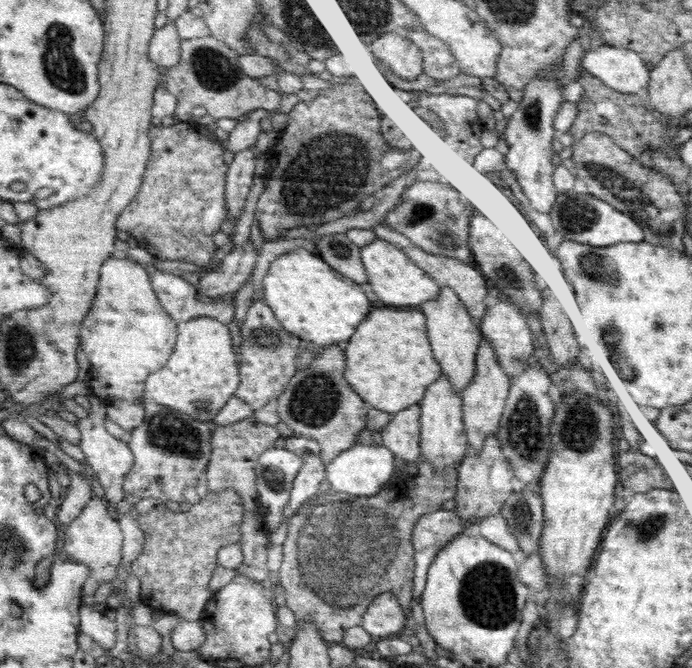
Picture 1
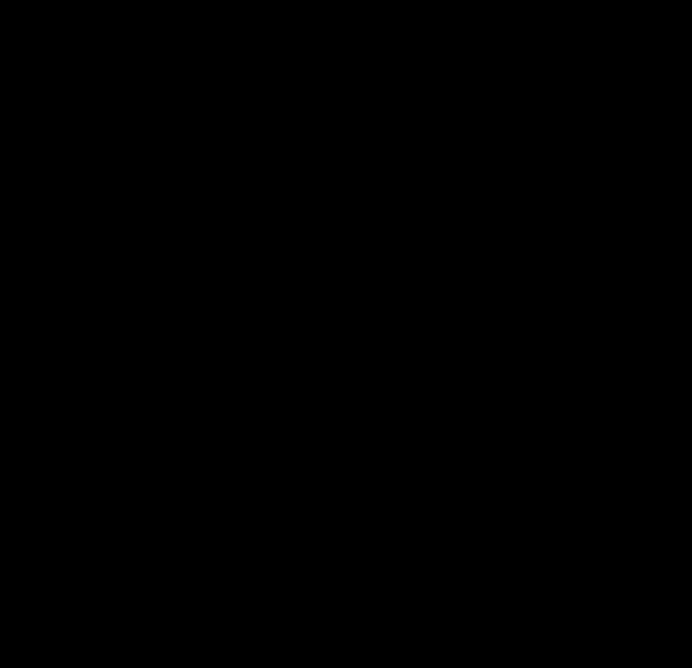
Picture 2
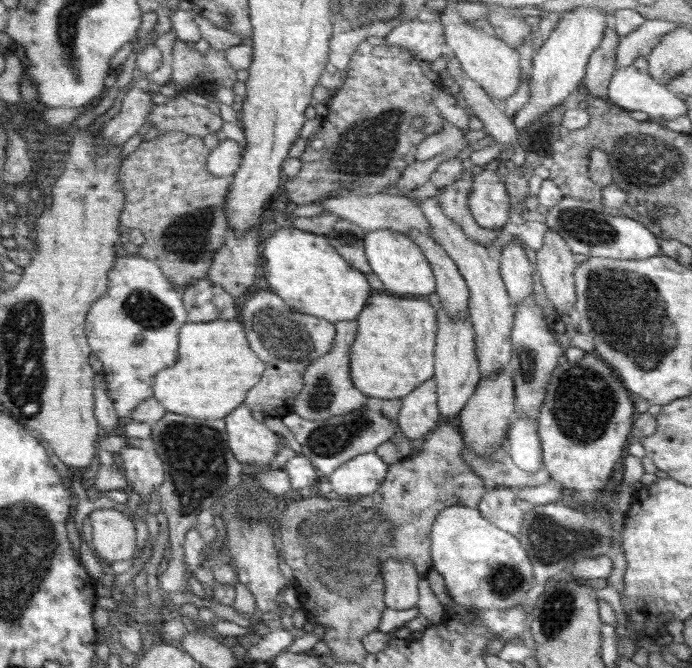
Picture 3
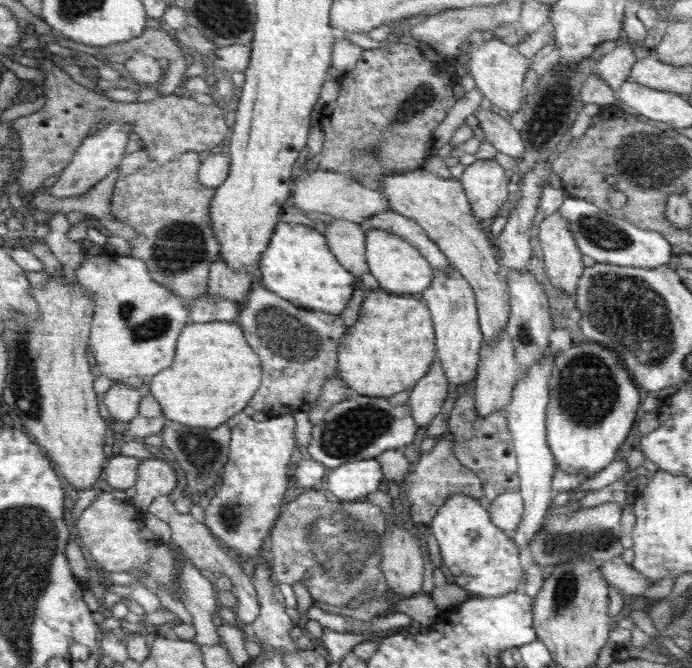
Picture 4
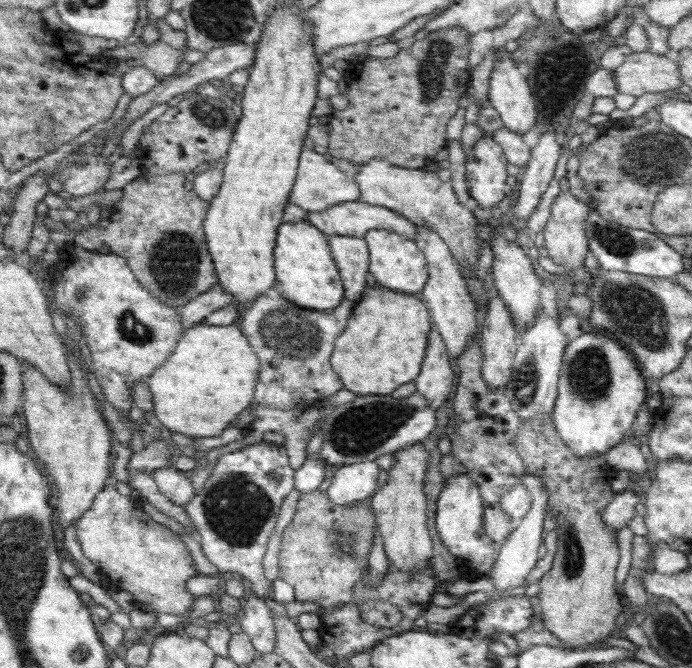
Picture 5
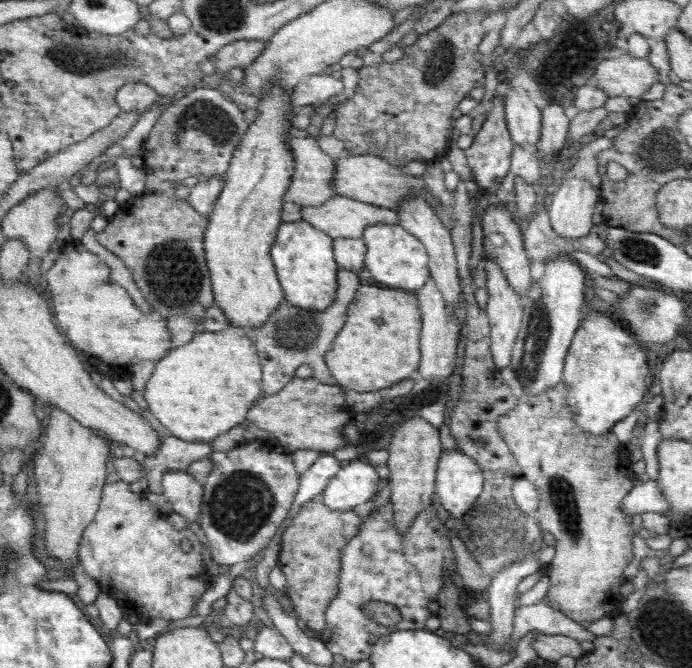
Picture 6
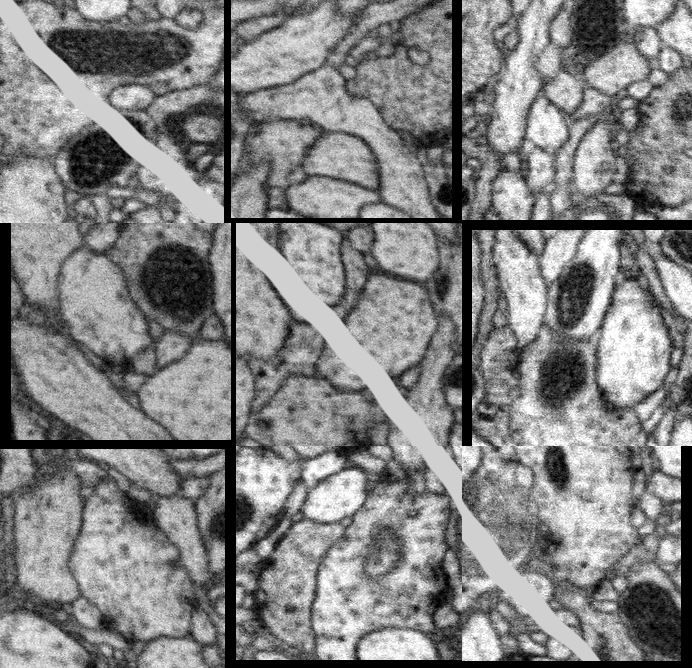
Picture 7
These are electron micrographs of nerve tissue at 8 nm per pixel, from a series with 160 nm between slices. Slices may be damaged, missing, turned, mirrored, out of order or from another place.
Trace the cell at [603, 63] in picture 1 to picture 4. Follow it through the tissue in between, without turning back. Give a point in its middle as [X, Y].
[666, 107]

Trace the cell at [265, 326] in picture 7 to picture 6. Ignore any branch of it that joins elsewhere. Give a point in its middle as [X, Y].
[244, 225]

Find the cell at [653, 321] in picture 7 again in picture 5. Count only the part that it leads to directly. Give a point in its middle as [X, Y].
[600, 389]

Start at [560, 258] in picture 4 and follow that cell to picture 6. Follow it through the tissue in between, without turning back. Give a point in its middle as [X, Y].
[572, 210]

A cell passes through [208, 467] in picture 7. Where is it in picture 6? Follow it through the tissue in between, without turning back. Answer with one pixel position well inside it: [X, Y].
[176, 455]

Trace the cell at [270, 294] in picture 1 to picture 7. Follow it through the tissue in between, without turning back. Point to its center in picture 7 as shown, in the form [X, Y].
[315, 252]

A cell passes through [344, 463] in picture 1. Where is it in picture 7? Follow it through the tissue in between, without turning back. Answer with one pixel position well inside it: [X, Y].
[340, 496]

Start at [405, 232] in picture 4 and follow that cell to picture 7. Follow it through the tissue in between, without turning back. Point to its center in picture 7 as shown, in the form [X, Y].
[327, 200]

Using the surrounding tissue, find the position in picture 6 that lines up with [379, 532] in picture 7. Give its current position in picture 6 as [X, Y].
[387, 529]

